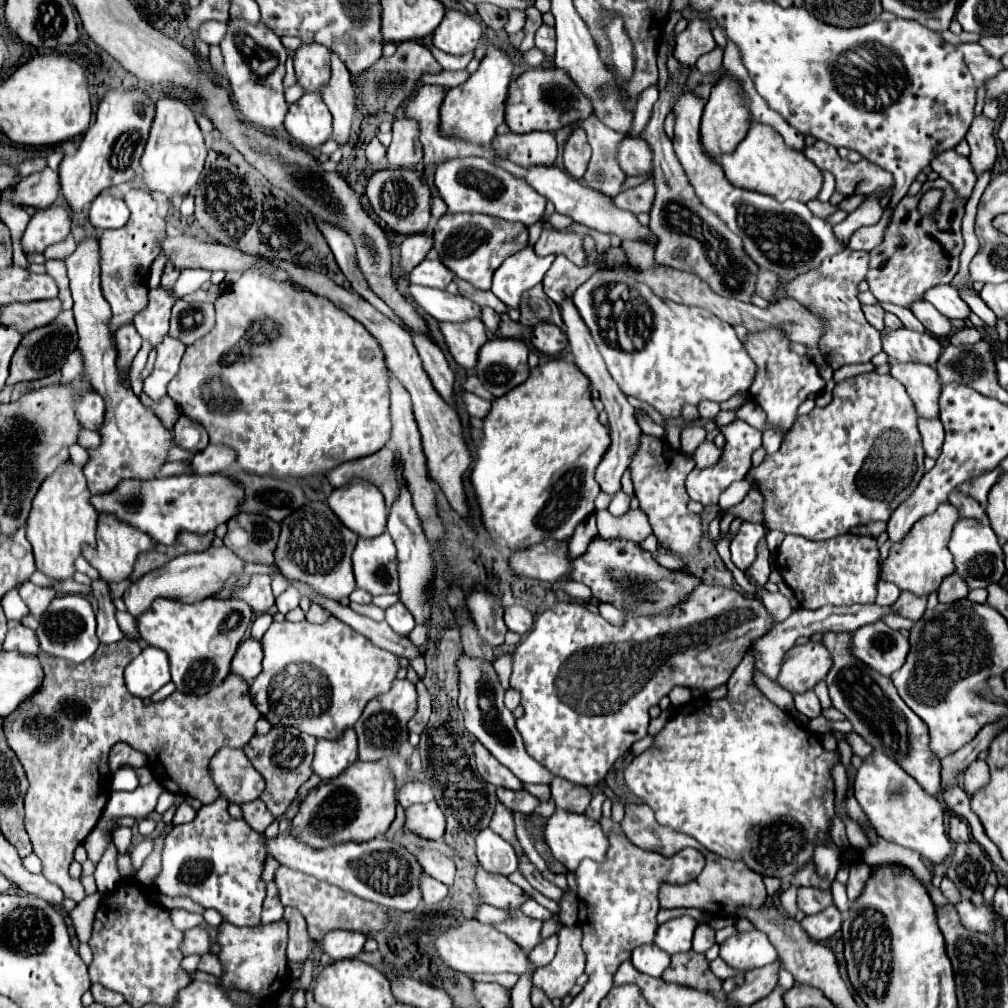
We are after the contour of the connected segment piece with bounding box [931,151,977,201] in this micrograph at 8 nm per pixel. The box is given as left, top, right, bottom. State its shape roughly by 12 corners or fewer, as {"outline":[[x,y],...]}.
{"outline":[[943,151],[931,161],[931,169],[955,187],[967,201],[975,177],[967,157]]}

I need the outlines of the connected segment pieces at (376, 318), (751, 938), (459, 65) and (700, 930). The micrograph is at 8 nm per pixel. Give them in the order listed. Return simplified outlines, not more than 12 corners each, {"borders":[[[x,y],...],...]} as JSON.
{"borders":[[[273,259],[297,285],[359,321],[413,401],[427,469],[467,517],[471,453],[459,415],[435,393],[411,335],[363,297]],[[763,931],[735,933],[721,959],[749,971],[775,963],[779,953]],[[435,47],[429,51],[445,71],[461,71],[473,59],[473,53],[463,57],[447,55]],[[697,925],[693,951],[705,953],[715,945],[715,931]]]}

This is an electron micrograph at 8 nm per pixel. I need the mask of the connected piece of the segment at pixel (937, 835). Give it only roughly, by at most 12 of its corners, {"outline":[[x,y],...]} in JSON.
{"outline":[[881,749],[855,799],[879,837],[935,865],[951,853],[943,811]]}

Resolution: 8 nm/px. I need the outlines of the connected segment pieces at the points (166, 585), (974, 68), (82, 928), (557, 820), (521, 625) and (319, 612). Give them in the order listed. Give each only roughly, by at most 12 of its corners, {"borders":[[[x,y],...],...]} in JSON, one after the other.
{"borders":[[[227,547],[179,555],[133,581],[127,611],[143,615],[157,597],[203,601],[243,561]],[[979,43],[955,47],[977,83],[1003,69]],[[93,893],[83,905],[71,911],[77,939],[87,943],[101,903]],[[557,809],[545,827],[553,857],[569,871],[603,863],[609,839],[597,821]],[[507,607],[505,625],[525,635],[533,627],[533,615],[525,607]],[[311,605],[307,611],[307,621],[323,623],[331,615],[319,607]]]}

